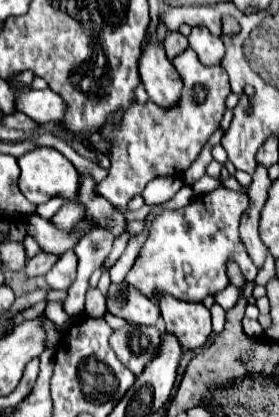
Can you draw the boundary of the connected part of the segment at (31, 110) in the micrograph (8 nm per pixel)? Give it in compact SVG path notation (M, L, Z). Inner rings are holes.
M52 89L26 91L16 95L16 111L30 117L34 123L56 123L62 119L64 101Z

